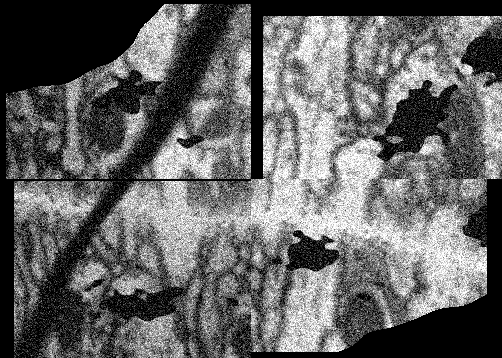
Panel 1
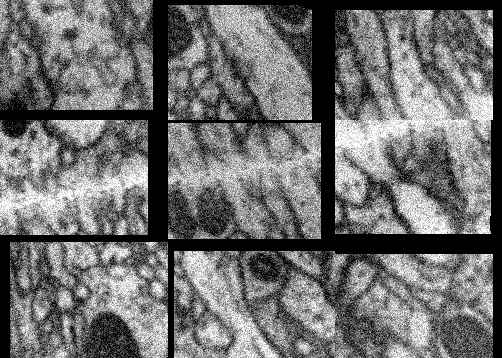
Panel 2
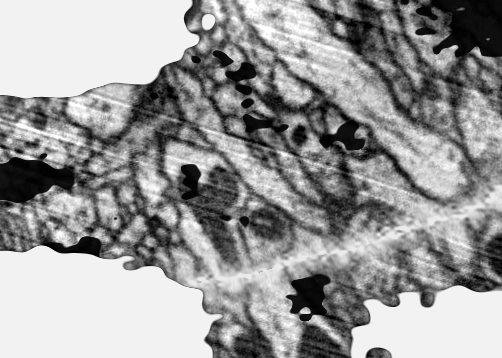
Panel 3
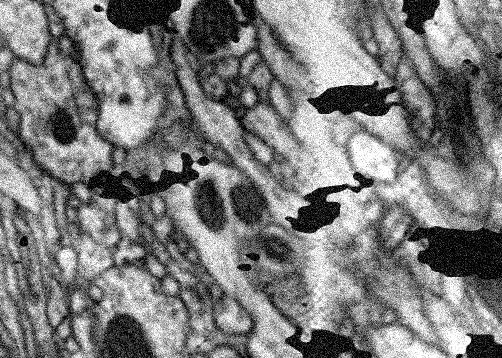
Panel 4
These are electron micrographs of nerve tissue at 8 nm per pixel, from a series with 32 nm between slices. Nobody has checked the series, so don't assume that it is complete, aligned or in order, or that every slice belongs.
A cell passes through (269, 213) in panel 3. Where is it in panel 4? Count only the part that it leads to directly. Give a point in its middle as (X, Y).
(277, 253)

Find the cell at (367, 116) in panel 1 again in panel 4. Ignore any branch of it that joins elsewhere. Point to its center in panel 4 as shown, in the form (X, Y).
(395, 225)

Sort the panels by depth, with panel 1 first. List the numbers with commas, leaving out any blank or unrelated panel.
1, 4, 2, 3

